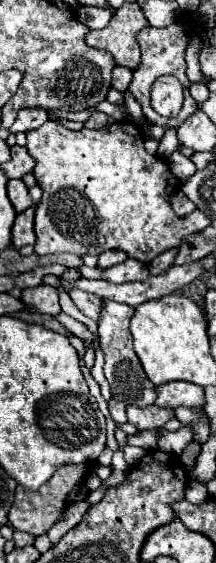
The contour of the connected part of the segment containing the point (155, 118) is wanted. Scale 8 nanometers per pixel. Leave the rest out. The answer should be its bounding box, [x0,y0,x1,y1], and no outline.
[129,17,197,127]

